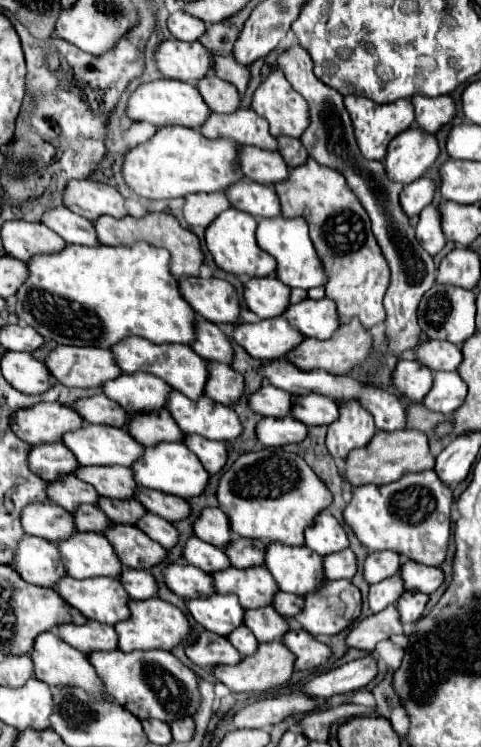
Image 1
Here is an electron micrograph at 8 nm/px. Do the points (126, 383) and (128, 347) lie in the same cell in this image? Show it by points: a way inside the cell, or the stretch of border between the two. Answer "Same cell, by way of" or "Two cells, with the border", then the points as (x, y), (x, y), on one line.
Two cells, with the border (122, 373), (150, 372), (167, 382), (172, 389)

